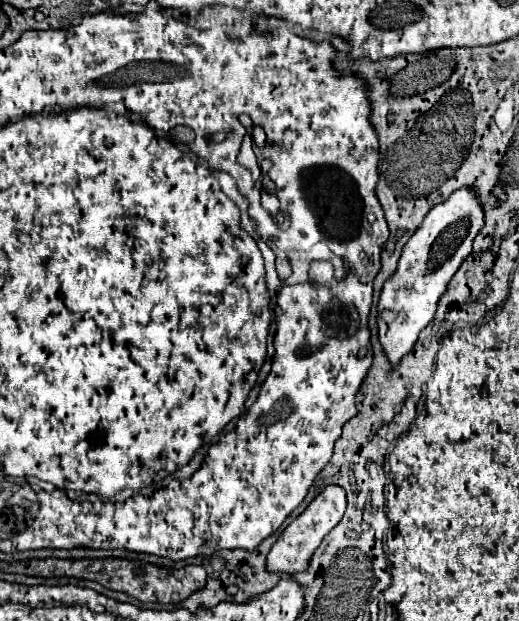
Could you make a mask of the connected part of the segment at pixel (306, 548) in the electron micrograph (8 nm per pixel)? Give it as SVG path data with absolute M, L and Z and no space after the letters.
M330 485L326 487L310 505L308 509L296 517L286 529L284 533L278 537L278 541L274 543L274 547L268 553L266 559L266 571L268 573L284 573L288 577L292 577L292 573L300 573L308 567L314 551L318 549L318 545L322 543L322 539L336 527L336 523L342 519L346 509L346 493L344 489L340 489L338 485Z

